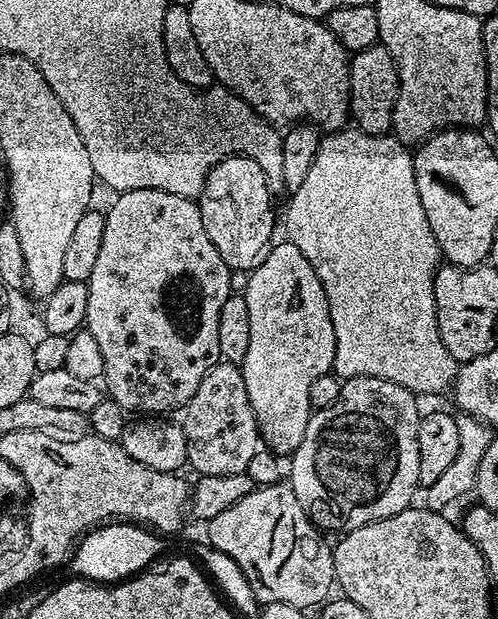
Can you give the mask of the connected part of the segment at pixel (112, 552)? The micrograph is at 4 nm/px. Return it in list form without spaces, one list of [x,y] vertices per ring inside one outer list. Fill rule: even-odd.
[[[116,521],[100,525],[88,531],[75,546],[70,557],[71,572],[87,582],[103,585],[121,582],[145,570],[149,566],[147,563],[163,551],[164,543],[161,539],[159,534],[135,523]]]

